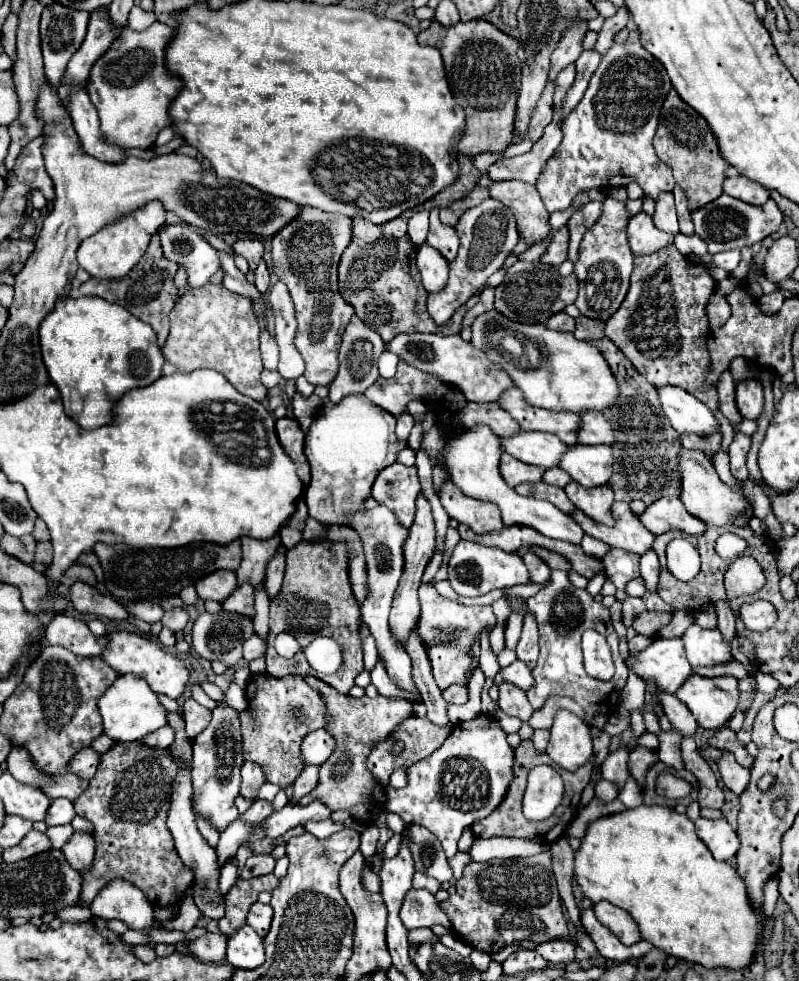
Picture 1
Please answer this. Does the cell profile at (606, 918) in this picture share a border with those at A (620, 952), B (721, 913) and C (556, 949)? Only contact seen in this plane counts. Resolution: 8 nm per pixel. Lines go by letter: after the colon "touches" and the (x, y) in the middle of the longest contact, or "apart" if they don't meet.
A: touches (611, 930)
B: touches (626, 911)
C: apart

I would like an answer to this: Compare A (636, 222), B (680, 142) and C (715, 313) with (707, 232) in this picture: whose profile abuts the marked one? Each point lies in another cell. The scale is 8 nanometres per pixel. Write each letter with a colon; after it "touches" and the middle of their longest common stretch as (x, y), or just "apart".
A: apart
B: touches (700, 206)
C: apart

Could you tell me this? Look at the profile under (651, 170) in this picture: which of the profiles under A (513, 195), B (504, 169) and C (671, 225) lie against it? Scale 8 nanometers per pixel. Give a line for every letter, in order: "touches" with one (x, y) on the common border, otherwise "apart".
A: touches (541, 198)
B: touches (552, 154)
C: touches (662, 192)

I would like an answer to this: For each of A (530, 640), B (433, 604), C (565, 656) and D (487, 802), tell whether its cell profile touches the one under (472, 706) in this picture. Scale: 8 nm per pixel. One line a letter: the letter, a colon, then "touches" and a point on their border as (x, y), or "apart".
A: apart
B: touches (471, 677)
C: apart
D: touches (467, 720)

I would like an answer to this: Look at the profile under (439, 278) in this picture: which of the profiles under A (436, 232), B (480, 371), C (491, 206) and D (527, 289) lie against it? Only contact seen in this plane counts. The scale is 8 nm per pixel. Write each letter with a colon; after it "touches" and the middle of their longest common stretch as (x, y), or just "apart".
A: touches (437, 250)
B: apart
C: touches (445, 283)
D: apart

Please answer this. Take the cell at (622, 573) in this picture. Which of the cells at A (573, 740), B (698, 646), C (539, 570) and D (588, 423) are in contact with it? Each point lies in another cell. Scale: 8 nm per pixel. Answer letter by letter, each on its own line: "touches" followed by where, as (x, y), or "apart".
A: apart
B: apart
C: apart
D: apart

